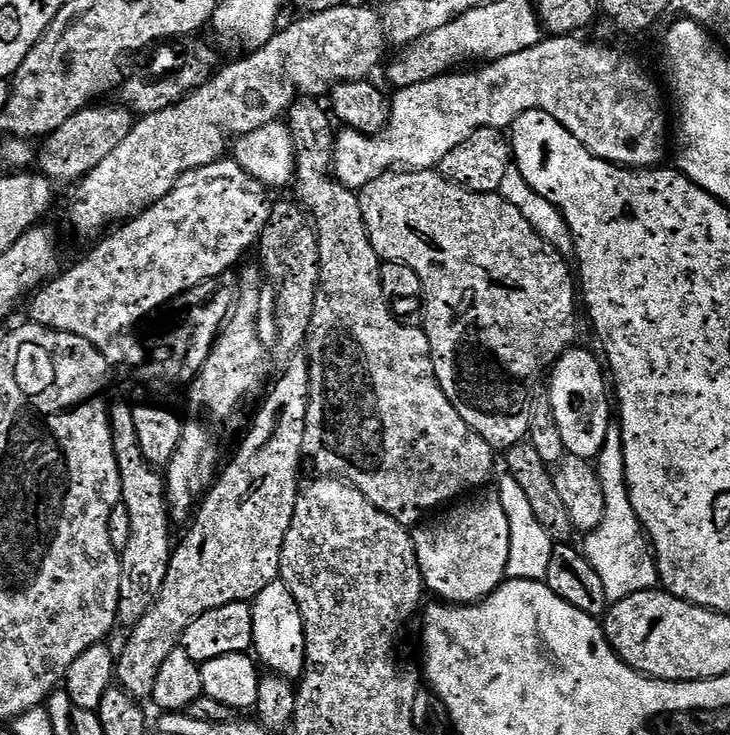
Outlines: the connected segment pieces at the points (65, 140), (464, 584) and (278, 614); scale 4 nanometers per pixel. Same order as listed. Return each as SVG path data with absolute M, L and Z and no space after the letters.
M120 104L115 107L86 107L82 111L75 112L58 130L45 137L44 146L41 152L39 149L36 156L39 173L58 184L59 182L74 184L82 180L90 170L94 170L94 167L107 158L126 135L130 134L136 121L135 115L129 109Z
M498 495L479 496L472 498L477 500L469 499L467 502L457 503L451 509L453 512L445 518L444 524L436 524L433 528L421 527L421 532L417 531L414 536L424 587L429 593L436 595L433 597L445 603L469 604L485 600L506 579L507 558L510 556L509 519Z
M277 580L256 595L256 599L251 601L251 606L254 618L252 648L255 659L261 665L264 663L269 673L282 676L291 682L299 681L306 658L306 638L302 614L299 613L298 603L295 602L292 592Z

